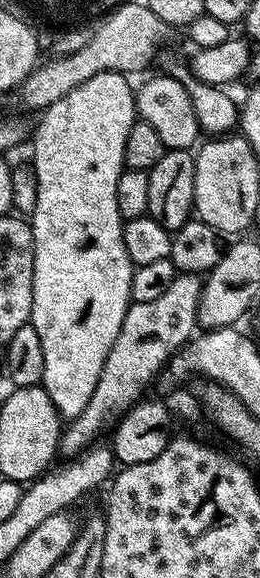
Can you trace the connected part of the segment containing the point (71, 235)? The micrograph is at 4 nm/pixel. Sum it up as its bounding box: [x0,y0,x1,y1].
[30,71,138,420]

